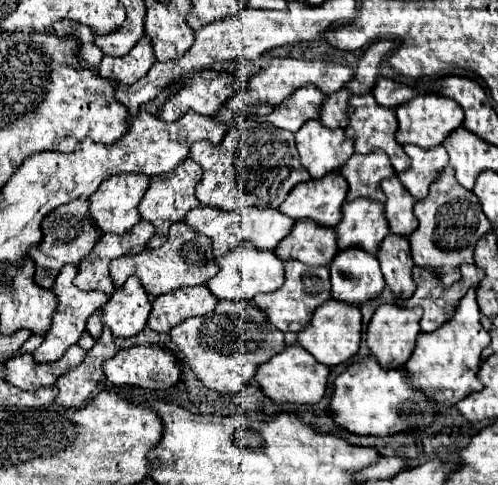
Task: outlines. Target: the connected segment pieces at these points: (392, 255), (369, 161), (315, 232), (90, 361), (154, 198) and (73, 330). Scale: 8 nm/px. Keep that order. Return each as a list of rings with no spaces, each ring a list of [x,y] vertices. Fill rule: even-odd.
[[[388,234],[378,246],[378,262],[386,280],[386,286],[392,290],[396,300],[404,302],[414,294],[414,280],[412,280],[412,256],[408,238],[398,234]]]
[[[382,150],[370,154],[352,154],[352,158],[340,168],[340,174],[348,182],[348,200],[370,198],[386,202],[386,196],[380,190],[380,182],[388,176],[394,176],[390,158]]]
[[[296,222],[292,232],[272,250],[280,260],[298,260],[306,266],[328,266],[338,252],[336,230],[314,226],[314,222]]]
[[[106,326],[106,330],[102,332],[102,338],[98,338],[94,348],[88,352],[88,358],[80,366],[76,366],[74,370],[68,370],[58,378],[56,386],[60,394],[56,402],[64,408],[82,408],[104,376],[102,364],[114,354],[116,354],[114,336]]]
[[[186,158],[186,162],[182,162],[182,166],[178,166],[178,170],[174,170],[172,174],[150,178],[150,188],[138,206],[142,220],[152,222],[156,226],[156,234],[158,234],[158,240],[154,236],[148,242],[148,248],[160,248],[168,240],[168,228],[174,222],[184,220],[186,212],[200,206],[200,202],[196,200],[196,186],[200,180],[202,180],[202,168],[198,168],[198,164],[192,158]]]
[[[68,264],[68,266],[64,266],[64,268],[60,270],[60,274],[58,274],[58,278],[56,278],[56,282],[54,282],[54,288],[52,288],[52,290],[54,290],[54,294],[58,296],[60,306],[58,306],[58,310],[56,310],[56,314],[54,314],[52,328],[50,328],[48,334],[44,336],[44,342],[34,350],[34,358],[36,358],[38,362],[54,362],[54,360],[60,360],[60,358],[64,356],[64,352],[66,352],[72,344],[76,344],[76,342],[80,340],[80,336],[84,334],[84,330],[86,330],[86,320],[88,320],[98,308],[102,308],[102,306],[108,302],[108,296],[102,294],[102,292],[82,292],[80,288],[76,288],[76,286],[72,284],[72,280],[74,280],[76,274],[78,274],[78,270],[74,270],[74,266]]]

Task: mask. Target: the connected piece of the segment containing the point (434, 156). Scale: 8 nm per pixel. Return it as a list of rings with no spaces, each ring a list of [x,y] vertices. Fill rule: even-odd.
[[[414,144],[404,146],[406,154],[412,160],[412,166],[402,172],[398,178],[404,182],[404,188],[416,198],[422,200],[428,194],[430,184],[448,166],[448,154],[444,146],[434,146],[434,148],[420,148]]]

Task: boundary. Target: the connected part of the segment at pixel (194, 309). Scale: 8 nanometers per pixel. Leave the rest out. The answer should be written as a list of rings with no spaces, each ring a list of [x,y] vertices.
[[[206,286],[178,288],[174,292],[156,296],[152,300],[152,312],[148,326],[156,332],[170,332],[176,324],[192,316],[204,316],[214,310],[216,298]]]

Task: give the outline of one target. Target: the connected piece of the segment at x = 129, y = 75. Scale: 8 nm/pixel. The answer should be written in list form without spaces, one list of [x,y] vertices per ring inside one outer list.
[[[144,36],[130,50],[130,54],[122,56],[122,58],[104,56],[100,62],[98,74],[106,76],[106,78],[114,78],[120,84],[132,84],[132,82],[144,78],[146,72],[154,66],[154,62],[156,62],[156,56],[152,50],[152,42],[148,36]]]

